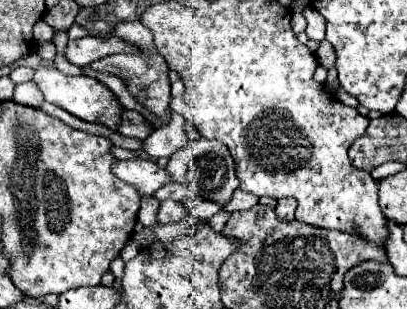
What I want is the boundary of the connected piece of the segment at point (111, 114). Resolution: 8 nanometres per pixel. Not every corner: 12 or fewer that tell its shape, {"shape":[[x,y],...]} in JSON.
{"shape":[[39,67],[45,101],[117,129],[121,103],[93,77]]}

